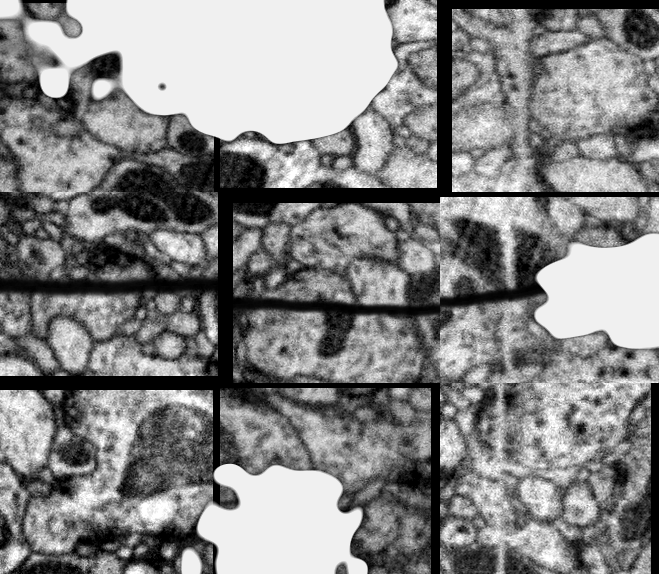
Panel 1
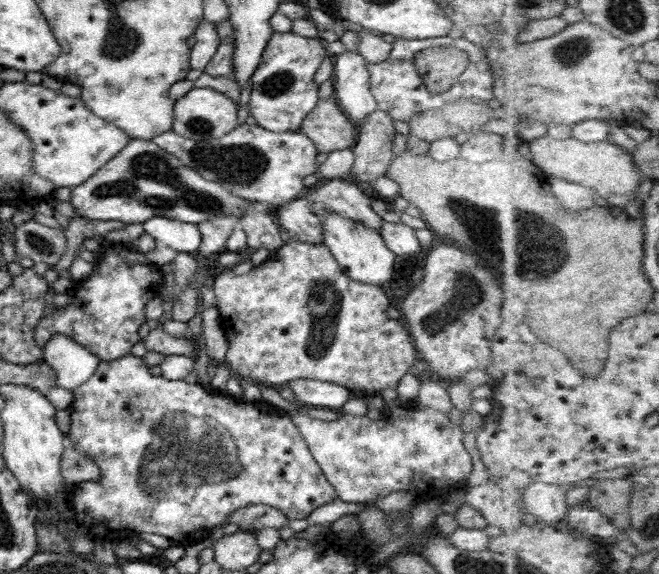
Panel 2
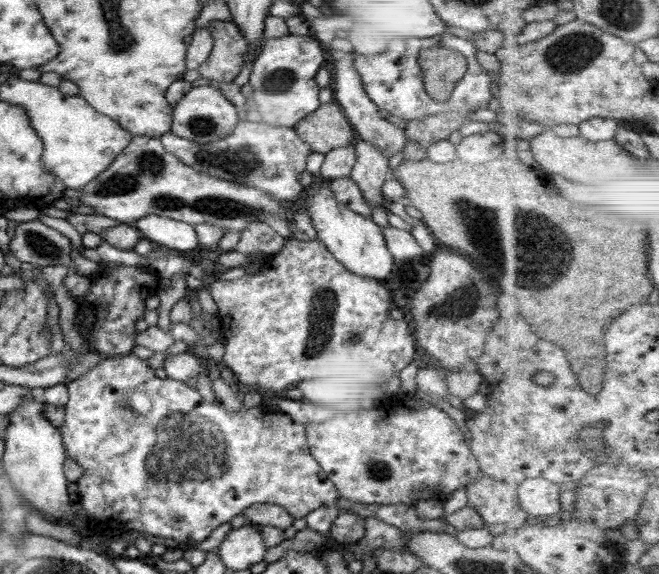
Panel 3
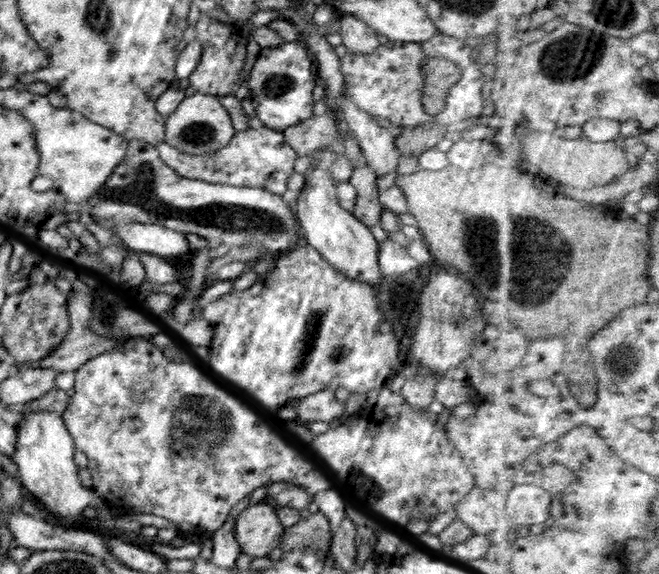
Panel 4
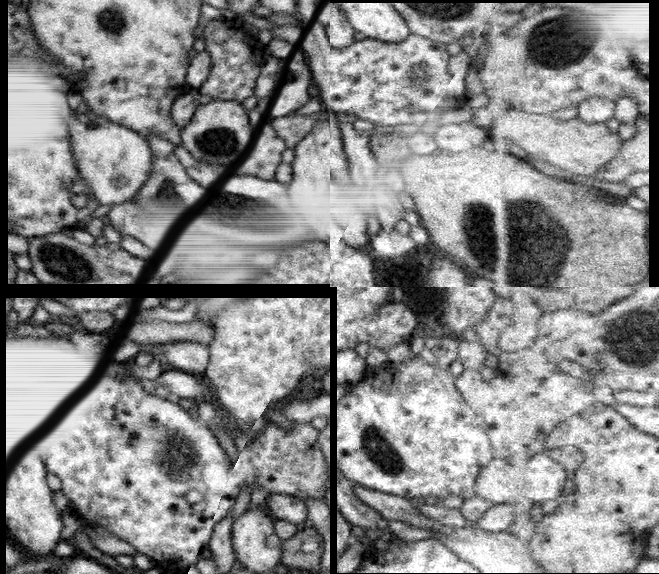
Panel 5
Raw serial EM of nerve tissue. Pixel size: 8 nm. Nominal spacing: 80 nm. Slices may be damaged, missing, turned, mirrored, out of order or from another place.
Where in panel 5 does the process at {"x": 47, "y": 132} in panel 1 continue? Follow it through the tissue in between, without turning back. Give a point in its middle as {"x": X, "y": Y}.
{"x": 112, "y": 162}

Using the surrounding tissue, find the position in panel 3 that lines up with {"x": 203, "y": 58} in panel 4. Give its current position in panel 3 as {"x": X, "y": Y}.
{"x": 208, "y": 51}

